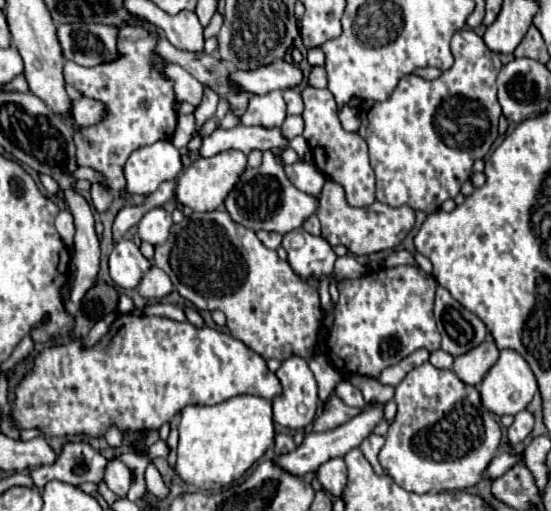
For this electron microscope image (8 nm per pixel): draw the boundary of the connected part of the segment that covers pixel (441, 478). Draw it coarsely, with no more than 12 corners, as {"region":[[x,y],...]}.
{"region":[[430,362],[396,386],[380,464],[404,490],[466,490],[500,426]]}

